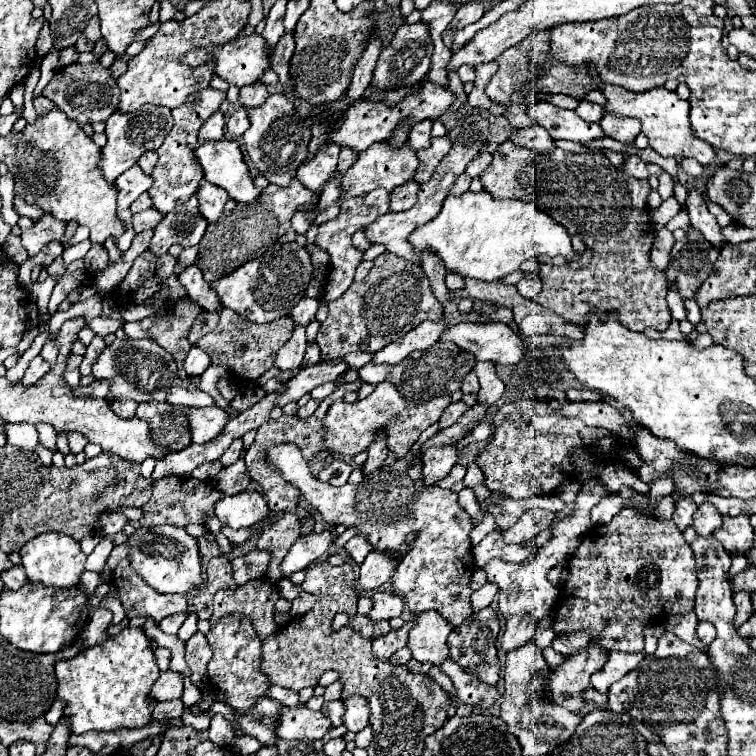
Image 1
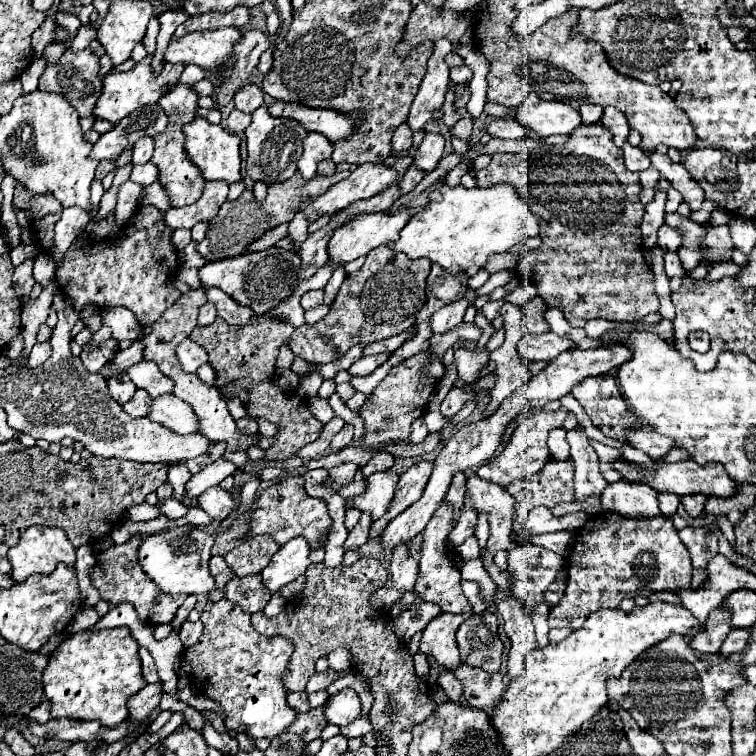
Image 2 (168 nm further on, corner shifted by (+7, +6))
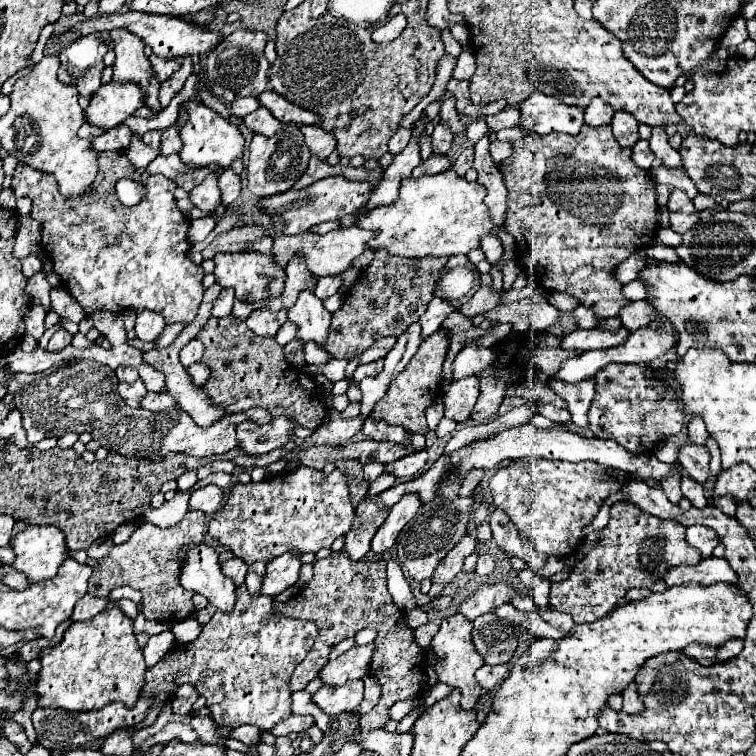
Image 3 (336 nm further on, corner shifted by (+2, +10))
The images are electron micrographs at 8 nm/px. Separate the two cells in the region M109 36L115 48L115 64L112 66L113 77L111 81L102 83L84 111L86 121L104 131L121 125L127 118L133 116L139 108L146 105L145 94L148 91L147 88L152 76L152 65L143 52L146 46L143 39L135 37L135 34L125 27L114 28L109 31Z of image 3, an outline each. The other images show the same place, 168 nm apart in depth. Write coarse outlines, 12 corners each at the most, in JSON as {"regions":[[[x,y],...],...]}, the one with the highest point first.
{"regions":[[[125,27],[109,36],[112,80],[136,82],[146,94],[152,65],[143,39]],[[136,82],[102,83],[84,111],[107,131],[145,106]]]}

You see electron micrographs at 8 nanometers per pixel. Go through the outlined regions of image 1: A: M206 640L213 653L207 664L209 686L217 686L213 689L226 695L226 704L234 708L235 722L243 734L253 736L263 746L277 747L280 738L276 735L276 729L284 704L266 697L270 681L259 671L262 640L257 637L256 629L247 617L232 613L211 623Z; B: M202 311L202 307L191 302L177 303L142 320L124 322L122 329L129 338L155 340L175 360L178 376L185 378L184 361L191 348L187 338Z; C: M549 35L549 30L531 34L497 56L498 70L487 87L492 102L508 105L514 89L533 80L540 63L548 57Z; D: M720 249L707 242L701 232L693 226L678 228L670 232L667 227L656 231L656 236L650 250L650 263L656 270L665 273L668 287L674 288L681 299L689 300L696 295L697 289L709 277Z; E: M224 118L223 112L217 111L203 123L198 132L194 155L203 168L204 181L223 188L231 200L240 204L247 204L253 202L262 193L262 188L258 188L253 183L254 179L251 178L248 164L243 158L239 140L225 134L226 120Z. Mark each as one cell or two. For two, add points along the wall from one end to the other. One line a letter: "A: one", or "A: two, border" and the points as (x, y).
A: two, border (265, 697), (260, 696), (244, 712), (235, 711)
B: one
C: one
D: two, border (672, 232), (671, 235), (674, 242), (670, 247), (669, 261), (663, 270)
E: two, border (226, 135), (215, 141), (204, 141), (197, 146)

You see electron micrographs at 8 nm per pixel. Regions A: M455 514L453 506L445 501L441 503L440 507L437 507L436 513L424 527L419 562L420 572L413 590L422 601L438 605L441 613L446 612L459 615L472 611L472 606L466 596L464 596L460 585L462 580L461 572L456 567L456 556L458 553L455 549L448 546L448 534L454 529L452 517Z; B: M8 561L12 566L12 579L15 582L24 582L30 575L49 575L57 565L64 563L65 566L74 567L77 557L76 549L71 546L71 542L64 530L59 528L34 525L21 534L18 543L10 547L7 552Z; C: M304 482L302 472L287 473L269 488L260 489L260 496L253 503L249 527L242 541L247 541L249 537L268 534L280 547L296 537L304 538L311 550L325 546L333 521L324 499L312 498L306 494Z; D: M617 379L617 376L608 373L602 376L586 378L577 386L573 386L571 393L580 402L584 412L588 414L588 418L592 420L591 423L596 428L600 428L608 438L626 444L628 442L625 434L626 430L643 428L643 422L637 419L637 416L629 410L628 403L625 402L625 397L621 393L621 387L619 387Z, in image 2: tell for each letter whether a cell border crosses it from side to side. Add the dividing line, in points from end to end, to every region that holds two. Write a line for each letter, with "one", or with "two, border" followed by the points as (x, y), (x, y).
A: one
B: one
C: one
D: one

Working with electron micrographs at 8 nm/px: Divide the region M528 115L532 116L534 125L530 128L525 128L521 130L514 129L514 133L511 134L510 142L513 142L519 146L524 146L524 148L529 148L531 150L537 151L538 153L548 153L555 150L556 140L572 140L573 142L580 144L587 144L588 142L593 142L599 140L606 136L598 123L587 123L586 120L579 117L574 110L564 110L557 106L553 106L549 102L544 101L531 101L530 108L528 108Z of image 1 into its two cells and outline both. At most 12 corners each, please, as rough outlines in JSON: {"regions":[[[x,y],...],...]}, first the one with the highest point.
{"regions":[[[531,101],[528,115],[551,139],[587,144],[606,136],[574,110]],[[537,124],[514,129],[510,142],[538,153],[556,149],[555,140]]]}

